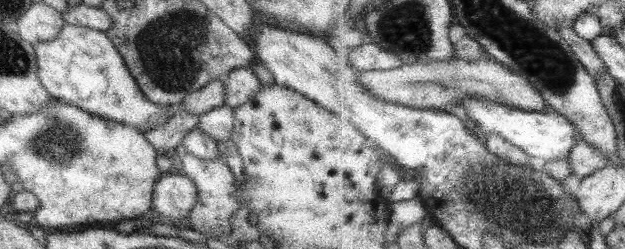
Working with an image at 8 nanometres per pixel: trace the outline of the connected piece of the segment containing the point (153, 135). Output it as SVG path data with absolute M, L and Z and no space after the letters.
M180 108L167 123L145 131L146 139L159 153L170 155L181 145L182 136L198 126L199 115L186 114L186 108Z

